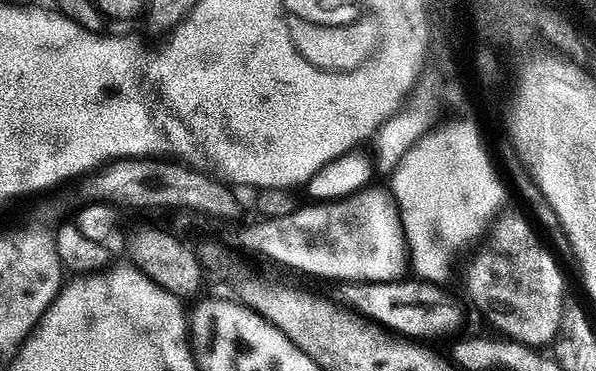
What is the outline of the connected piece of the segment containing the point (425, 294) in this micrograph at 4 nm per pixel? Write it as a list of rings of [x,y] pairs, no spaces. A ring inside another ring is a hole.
[[[400,279],[389,283],[349,283],[336,282],[327,291],[331,301],[343,305],[363,317],[369,318],[410,340],[427,341],[431,338],[455,330],[461,323],[461,309],[451,302],[444,301],[442,289],[436,282],[422,279]],[[399,301],[409,301],[399,303]],[[429,303],[435,303],[428,306]]]

